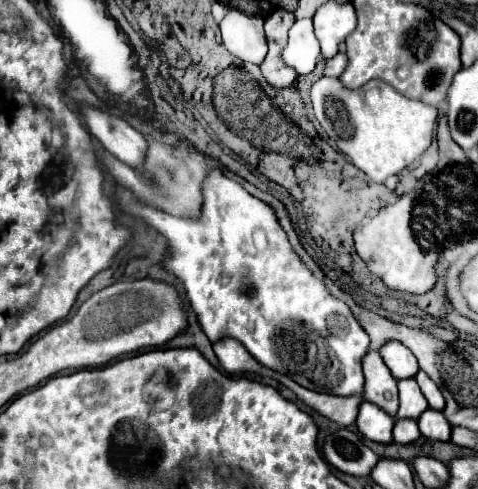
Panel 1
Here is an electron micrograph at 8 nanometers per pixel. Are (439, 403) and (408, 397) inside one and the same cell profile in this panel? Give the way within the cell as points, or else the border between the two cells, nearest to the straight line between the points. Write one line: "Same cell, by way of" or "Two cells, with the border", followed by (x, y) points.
Two cells, with the border (414, 378), (417, 381), (418, 387), (421, 389), (422, 395), (425, 396), (425, 398), (427, 399), (427, 402), (429, 403), (430, 407)

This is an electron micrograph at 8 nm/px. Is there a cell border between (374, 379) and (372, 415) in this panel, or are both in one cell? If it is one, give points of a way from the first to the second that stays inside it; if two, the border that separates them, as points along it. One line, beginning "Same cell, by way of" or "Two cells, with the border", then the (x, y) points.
Two cells, with the border (363, 400), (368, 400), (370, 403), (376, 404), (379, 408), (381, 408), (382, 411), (387, 412), (389, 416), (395, 418)

